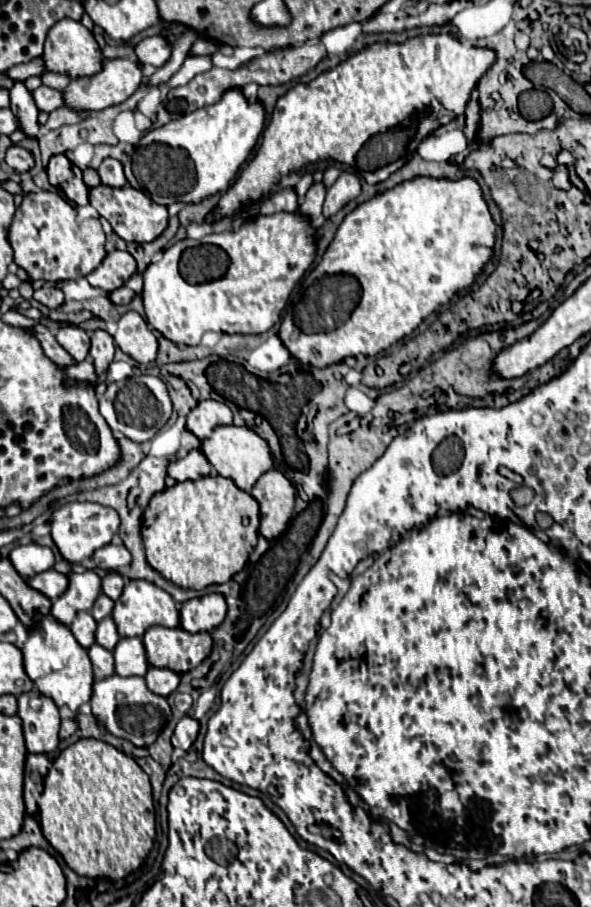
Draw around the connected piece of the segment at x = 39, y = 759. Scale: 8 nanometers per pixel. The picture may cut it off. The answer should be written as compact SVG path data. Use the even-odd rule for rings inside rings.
M28 754L24 768L24 802L26 810L34 814L38 810L36 802L42 794L42 780L50 768L50 760L44 754Z

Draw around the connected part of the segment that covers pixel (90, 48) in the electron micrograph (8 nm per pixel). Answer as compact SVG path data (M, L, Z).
M64 18L48 30L44 44L44 64L50 72L68 72L68 76L92 76L100 72L100 48L88 28Z

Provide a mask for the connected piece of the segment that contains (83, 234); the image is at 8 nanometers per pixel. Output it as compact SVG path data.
M56 192L26 194L10 226L10 244L14 262L22 266L32 280L60 282L88 276L106 256L106 234L100 220L78 220L76 208Z

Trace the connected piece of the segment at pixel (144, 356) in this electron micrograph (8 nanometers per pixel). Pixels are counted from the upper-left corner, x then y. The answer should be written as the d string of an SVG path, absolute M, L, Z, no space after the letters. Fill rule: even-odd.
M134 310L126 312L118 320L118 330L114 334L114 340L122 348L122 352L132 356L140 364L148 364L156 358L158 340L150 330L150 326L146 324L146 320Z

